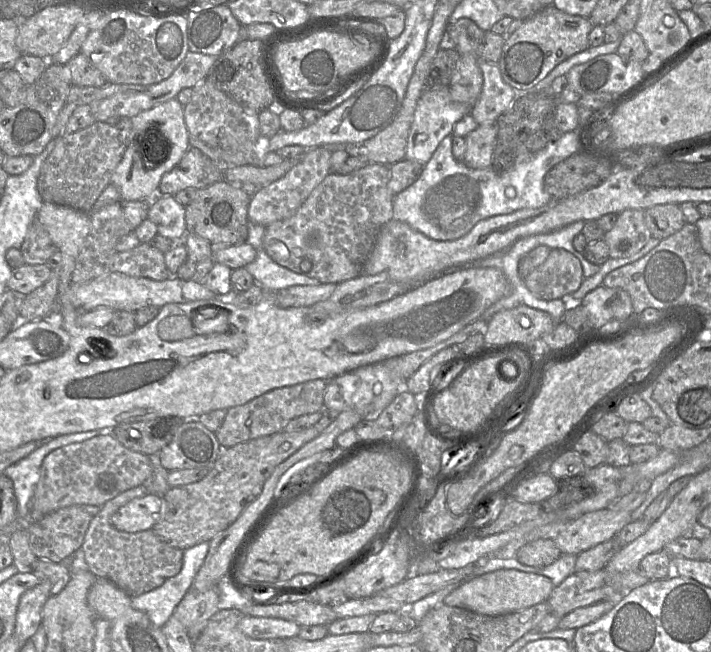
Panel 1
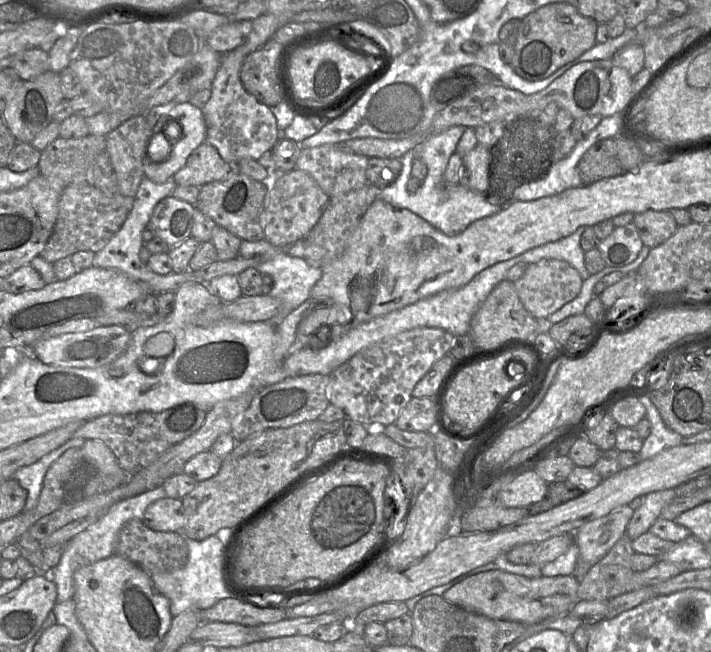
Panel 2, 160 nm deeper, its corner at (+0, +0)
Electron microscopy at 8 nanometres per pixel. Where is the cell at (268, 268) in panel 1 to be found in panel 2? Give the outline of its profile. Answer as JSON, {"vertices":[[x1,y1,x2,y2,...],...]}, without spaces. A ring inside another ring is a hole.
{"vertices":[[265,239,258,241,242,241,239,255,246,259,264,258,266,261,260,263,257,269,262,275,269,275,273,280,273,287,268,295,280,301,280,312,272,322,277,327,277,321,283,318,310,298,314,285,322,276,322,269,309,265,303,258,292,257,284,248,276,248]]}

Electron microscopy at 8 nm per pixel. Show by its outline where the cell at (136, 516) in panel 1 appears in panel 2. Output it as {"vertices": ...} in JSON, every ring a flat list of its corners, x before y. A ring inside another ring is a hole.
{"vertices":[[164,497,150,504,142,523,159,532,180,532,186,524,183,504,180,499]]}

